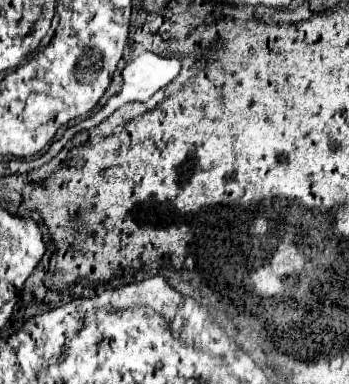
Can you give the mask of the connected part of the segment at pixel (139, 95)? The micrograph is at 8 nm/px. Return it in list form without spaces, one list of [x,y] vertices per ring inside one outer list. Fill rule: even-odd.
[[[146,51],[146,53],[142,53],[142,55],[138,55],[136,59],[132,59],[132,61],[128,61],[128,65],[124,67],[124,71],[122,71],[122,77],[124,77],[124,83],[122,83],[122,91],[118,93],[118,95],[114,95],[114,97],[110,97],[110,101],[98,111],[98,115],[94,115],[94,117],[90,117],[90,119],[84,119],[84,121],[80,121],[76,127],[72,127],[72,129],[68,129],[70,131],[70,135],[72,133],[78,133],[78,131],[86,131],[86,129],[92,129],[92,127],[96,127],[96,125],[100,125],[106,117],[110,117],[116,109],[120,109],[122,105],[126,105],[126,103],[132,103],[132,101],[148,101],[160,87],[164,87],[164,85],[168,85],[178,73],[180,73],[180,67],[182,67],[182,61],[178,59],[178,57],[164,57],[164,55],[158,55],[158,53],[152,53],[152,51]]]

